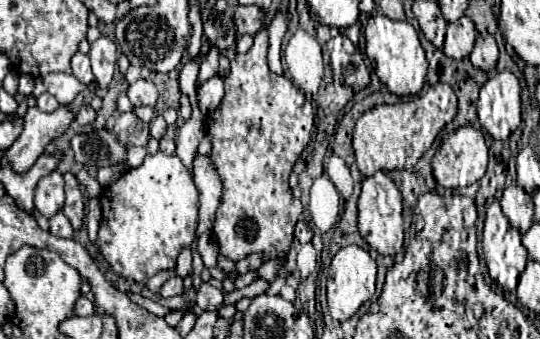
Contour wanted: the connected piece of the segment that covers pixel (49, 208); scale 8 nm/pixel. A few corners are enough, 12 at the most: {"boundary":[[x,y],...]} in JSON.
{"boundary":[[51,172],[37,184],[35,208],[43,216],[65,204],[63,174]]}

